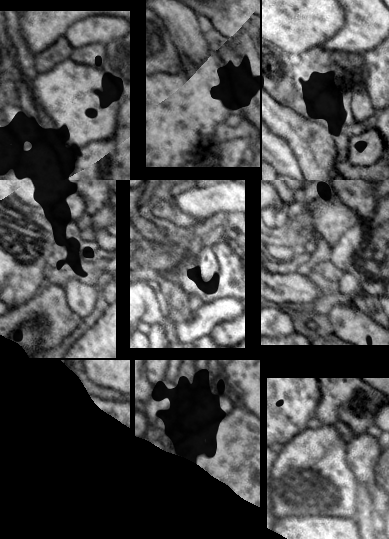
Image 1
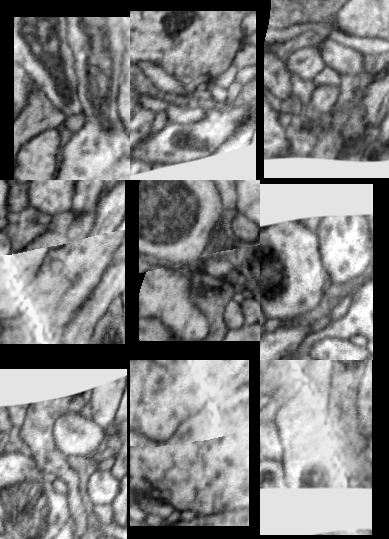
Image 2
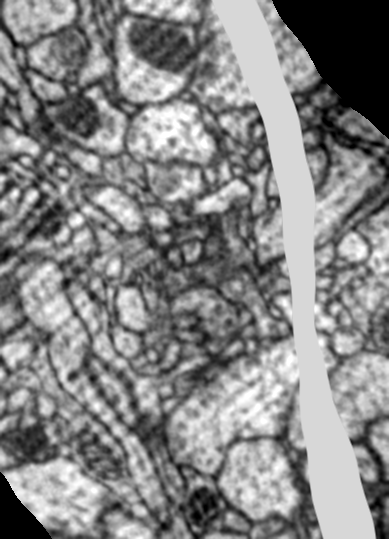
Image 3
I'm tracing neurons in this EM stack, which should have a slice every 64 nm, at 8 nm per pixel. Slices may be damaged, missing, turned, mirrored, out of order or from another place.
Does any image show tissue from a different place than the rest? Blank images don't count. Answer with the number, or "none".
none

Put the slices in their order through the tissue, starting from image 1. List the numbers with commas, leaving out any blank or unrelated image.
1, 3, 2

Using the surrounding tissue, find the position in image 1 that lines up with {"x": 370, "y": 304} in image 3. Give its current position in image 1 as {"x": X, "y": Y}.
{"x": 49, "y": 252}

